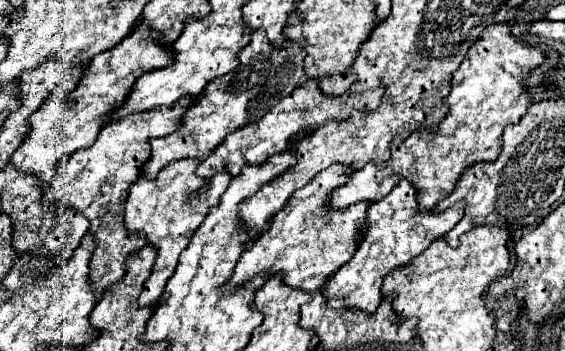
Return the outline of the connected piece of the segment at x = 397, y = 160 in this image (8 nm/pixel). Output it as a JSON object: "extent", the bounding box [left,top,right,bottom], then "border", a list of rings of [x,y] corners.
{"extent":[330,22,546,210],"border":[[[502,22],[486,28],[482,36],[470,46],[466,58],[454,72],[452,90],[448,94],[448,112],[436,132],[424,128],[414,130],[406,140],[396,138],[386,162],[368,162],[356,170],[346,186],[337,188],[330,197],[330,208],[346,208],[360,200],[382,200],[398,182],[406,178],[418,188],[420,210],[430,210],[436,202],[446,198],[462,170],[482,160],[496,160],[502,148],[502,128],[516,124],[530,106],[528,76],[534,68],[546,62],[546,54],[532,48],[512,34],[512,26]]]}

